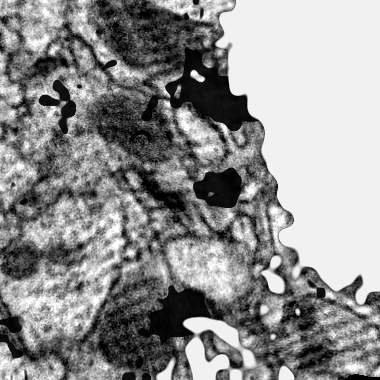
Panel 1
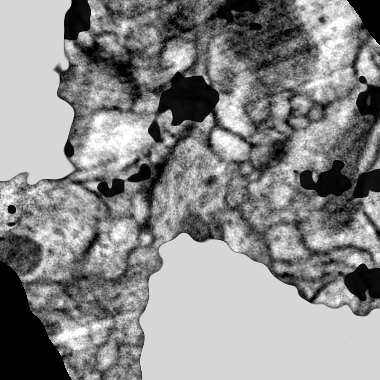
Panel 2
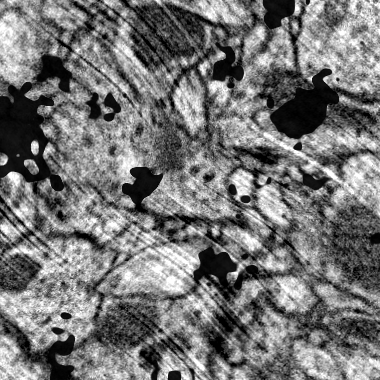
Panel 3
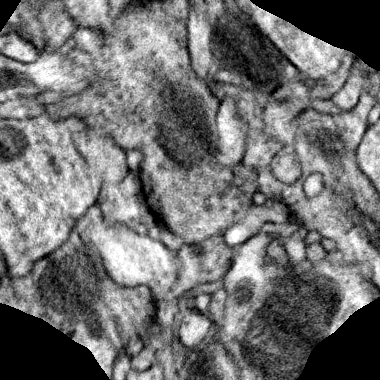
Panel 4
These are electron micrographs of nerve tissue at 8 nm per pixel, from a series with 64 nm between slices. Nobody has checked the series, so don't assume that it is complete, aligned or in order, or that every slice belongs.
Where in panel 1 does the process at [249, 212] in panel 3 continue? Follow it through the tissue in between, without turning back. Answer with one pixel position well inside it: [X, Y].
[242, 229]

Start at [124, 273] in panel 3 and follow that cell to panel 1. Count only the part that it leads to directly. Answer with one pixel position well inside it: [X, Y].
[222, 270]

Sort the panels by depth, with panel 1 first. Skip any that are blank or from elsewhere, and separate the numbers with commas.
1, 4, 2, 3

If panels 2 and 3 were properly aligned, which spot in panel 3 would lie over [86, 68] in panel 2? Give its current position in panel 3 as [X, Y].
[197, 339]

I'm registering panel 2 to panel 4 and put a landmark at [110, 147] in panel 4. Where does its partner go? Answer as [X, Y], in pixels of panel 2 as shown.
[125, 249]

